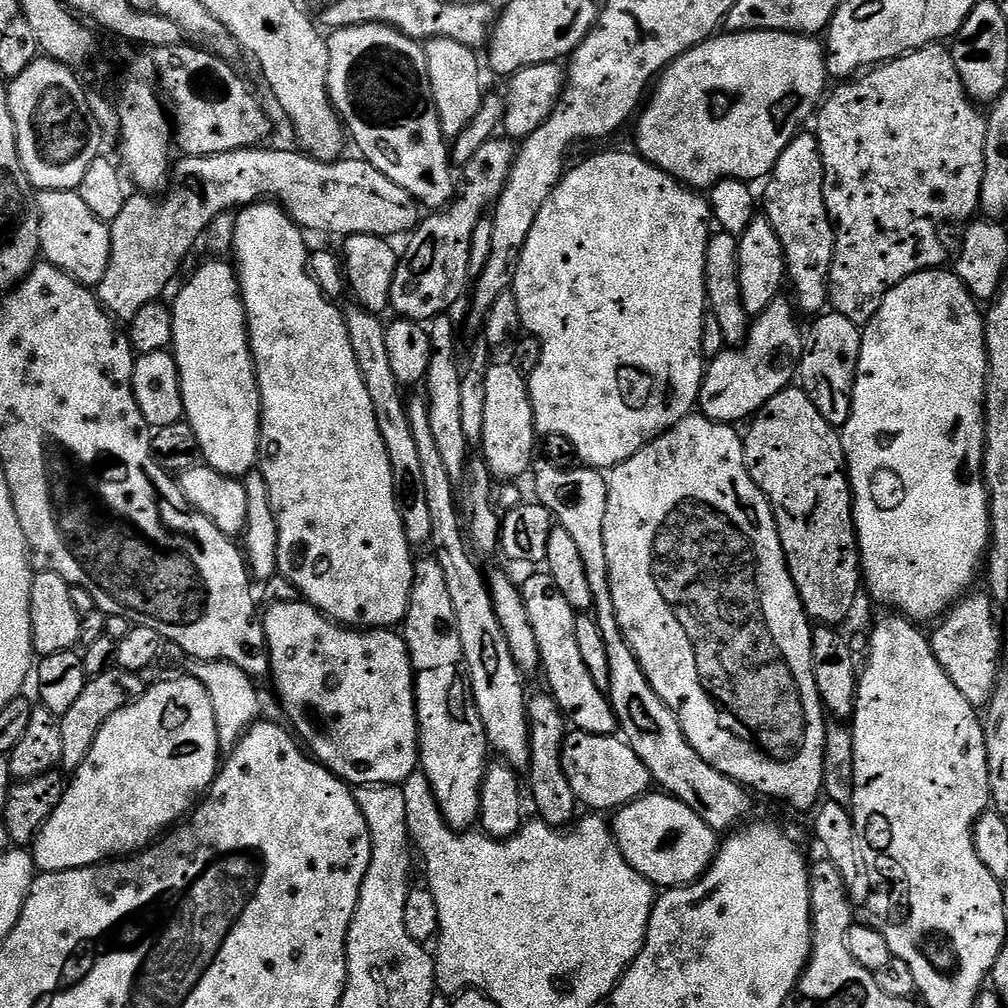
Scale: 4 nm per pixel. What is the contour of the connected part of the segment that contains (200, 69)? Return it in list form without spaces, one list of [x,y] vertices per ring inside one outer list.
[[[181,42],[169,48],[158,48],[151,53],[156,63],[155,75],[161,89],[168,91],[171,111],[174,113],[174,142],[180,152],[186,156],[209,156],[210,154],[226,154],[239,148],[258,148],[272,132],[272,124],[264,113],[256,96],[236,77],[236,72],[225,57],[204,46],[193,46]]]

